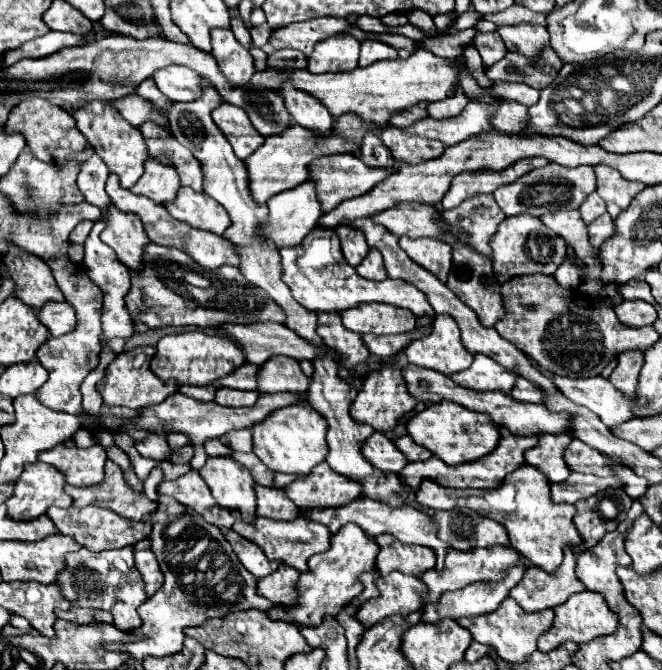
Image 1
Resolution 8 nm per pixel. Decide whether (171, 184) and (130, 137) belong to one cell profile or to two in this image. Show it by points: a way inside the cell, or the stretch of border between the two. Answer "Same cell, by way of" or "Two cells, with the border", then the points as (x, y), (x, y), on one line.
Two cells, with the border (130, 190), (140, 180), (140, 177), (142, 177), (142, 175), (144, 174), (144, 165), (145, 162), (149, 159), (149, 157)

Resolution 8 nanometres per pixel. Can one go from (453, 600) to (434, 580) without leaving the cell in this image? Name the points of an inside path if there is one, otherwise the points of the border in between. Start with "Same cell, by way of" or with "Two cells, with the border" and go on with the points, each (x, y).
Two cells, with the border (425, 604), (437, 602), (444, 593), (463, 589), (466, 585), (495, 583), (496, 581), (503, 580), (507, 568), (515, 565), (520, 557)

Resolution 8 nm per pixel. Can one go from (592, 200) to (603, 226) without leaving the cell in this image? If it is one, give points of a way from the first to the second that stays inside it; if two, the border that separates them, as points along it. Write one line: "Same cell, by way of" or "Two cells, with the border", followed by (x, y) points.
Two cells, with the border (587, 224), (592, 223), (592, 221), (598, 219), (600, 215), (604, 215), (604, 213), (607, 212)

